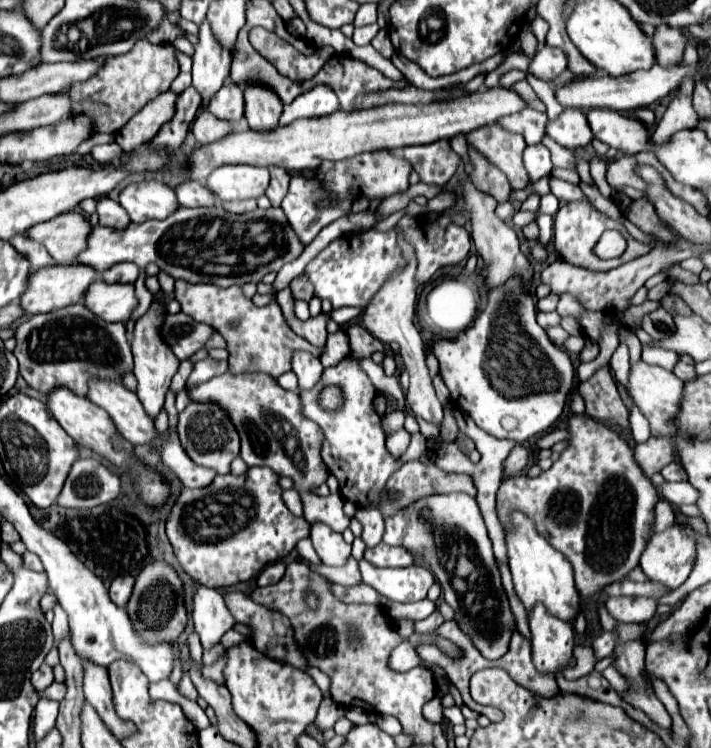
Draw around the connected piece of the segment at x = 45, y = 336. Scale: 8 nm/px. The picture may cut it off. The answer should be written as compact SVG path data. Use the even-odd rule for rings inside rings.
M84 303L64 307L46 315L32 315L18 325L14 355L20 363L20 375L24 381L40 391L48 393L52 387L68 387L76 395L86 395L88 379L116 379L132 371L132 351L126 339L124 323L108 323L94 315Z

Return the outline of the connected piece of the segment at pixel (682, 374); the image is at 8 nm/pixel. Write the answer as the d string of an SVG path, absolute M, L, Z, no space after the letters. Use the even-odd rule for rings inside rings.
M680 355L678 357L678 363L674 365L674 375L682 381L688 381L688 379L694 379L694 361L688 357L688 355Z

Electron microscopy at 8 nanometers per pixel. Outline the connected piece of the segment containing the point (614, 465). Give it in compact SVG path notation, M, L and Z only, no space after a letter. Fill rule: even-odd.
M574 413L568 421L568 431L572 433L570 445L548 471L540 473L536 479L528 475L518 475L514 479L508 479L508 483L500 485L496 509L498 513L508 511L508 507L520 507L528 511L528 515L536 519L538 531L572 563L580 595L590 597L598 593L600 587L604 587L604 583L624 579L624 575L638 565L646 541L652 533L654 503L660 497L652 481L642 473L642 469L634 461L628 443L614 431L590 419L586 413Z

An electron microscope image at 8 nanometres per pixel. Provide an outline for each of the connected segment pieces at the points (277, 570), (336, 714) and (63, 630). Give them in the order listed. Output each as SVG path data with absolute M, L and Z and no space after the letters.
M282 561L268 565L268 567L258 575L258 587L266 587L266 585L272 585L272 583L278 583L278 581L282 579L284 571L286 571L286 565L284 565Z
M324 697L322 699L322 705L320 705L320 711L318 711L318 717L316 717L316 725L320 727L320 731L328 729L328 727L334 727L334 723L344 717L344 707L340 707L338 703L332 703L330 697Z
M56 603L53 609L54 615L54 637L56 637L56 645L60 643L62 637L70 637L70 625L68 625L68 615L66 611Z

